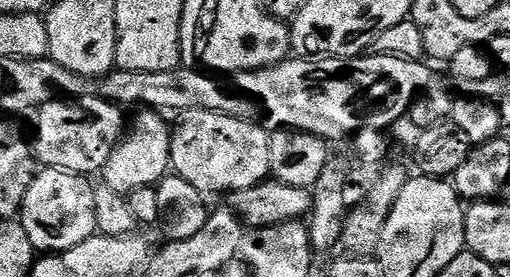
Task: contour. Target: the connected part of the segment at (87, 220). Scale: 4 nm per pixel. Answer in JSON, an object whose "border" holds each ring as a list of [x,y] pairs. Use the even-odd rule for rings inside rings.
{"border":[[[44,167],[37,170],[34,181],[26,189],[26,197],[20,206],[18,222],[26,229],[26,237],[30,237],[30,245],[36,253],[55,253],[74,249],[74,245],[82,245],[91,235],[97,234],[96,210],[94,197],[96,187],[85,176],[75,175],[72,171],[64,171],[60,167]]]}

